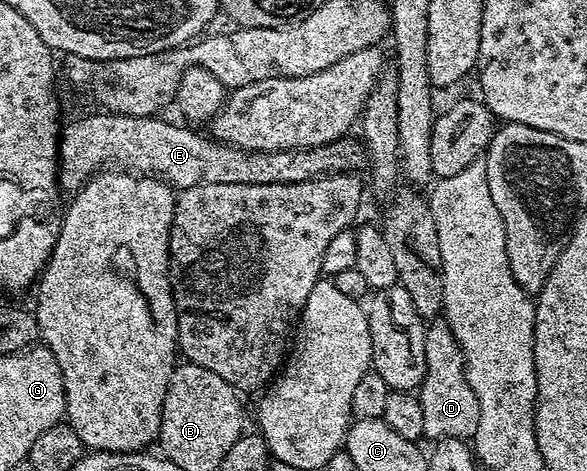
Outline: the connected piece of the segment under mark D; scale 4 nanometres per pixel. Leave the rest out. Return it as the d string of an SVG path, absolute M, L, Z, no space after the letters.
M440 318L425 327L426 374L420 383L418 395L422 402L424 436L429 441L466 440L471 441L478 430L478 398L470 390L470 382L464 373L464 355L450 330Z

